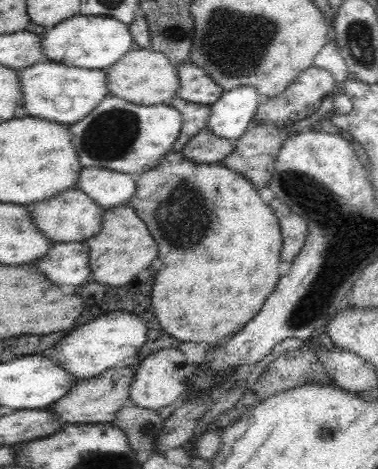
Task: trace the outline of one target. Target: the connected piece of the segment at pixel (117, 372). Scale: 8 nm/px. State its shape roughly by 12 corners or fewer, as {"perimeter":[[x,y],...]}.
{"perimeter":[[135,362],[78,380],[47,410],[65,424],[112,423]]}

